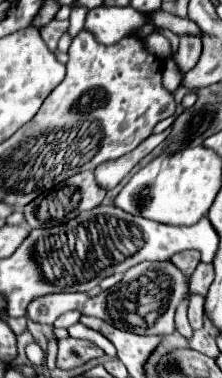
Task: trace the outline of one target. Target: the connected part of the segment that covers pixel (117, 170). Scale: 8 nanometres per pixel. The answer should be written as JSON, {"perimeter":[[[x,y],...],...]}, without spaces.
{"perimeter":[[[163,131],[163,133],[159,133],[159,135],[153,133],[151,137],[147,137],[141,145],[137,145],[131,153],[123,155],[121,159],[101,163],[101,165],[95,169],[95,179],[97,179],[97,183],[99,183],[103,189],[113,189],[113,187],[115,187],[147,153],[151,153],[167,135],[169,135],[169,131]]]}

